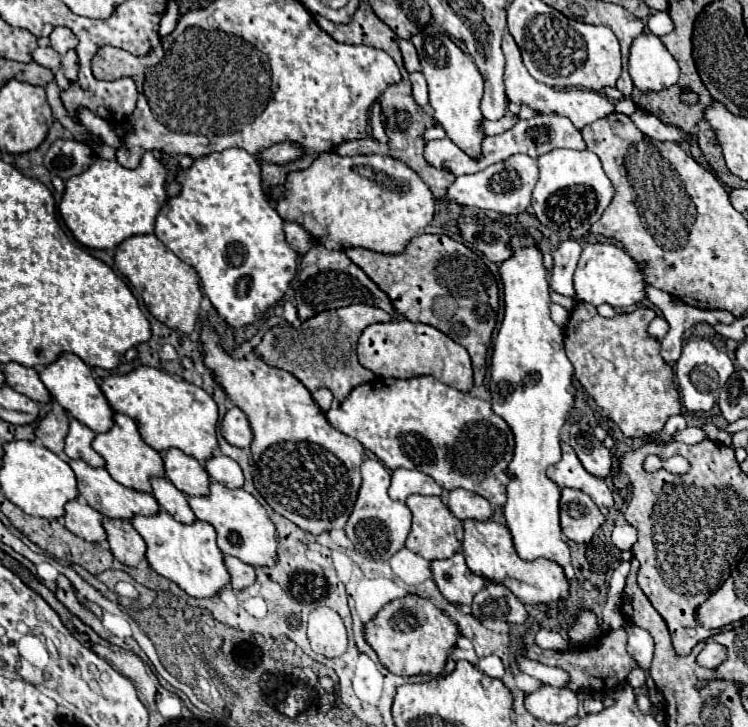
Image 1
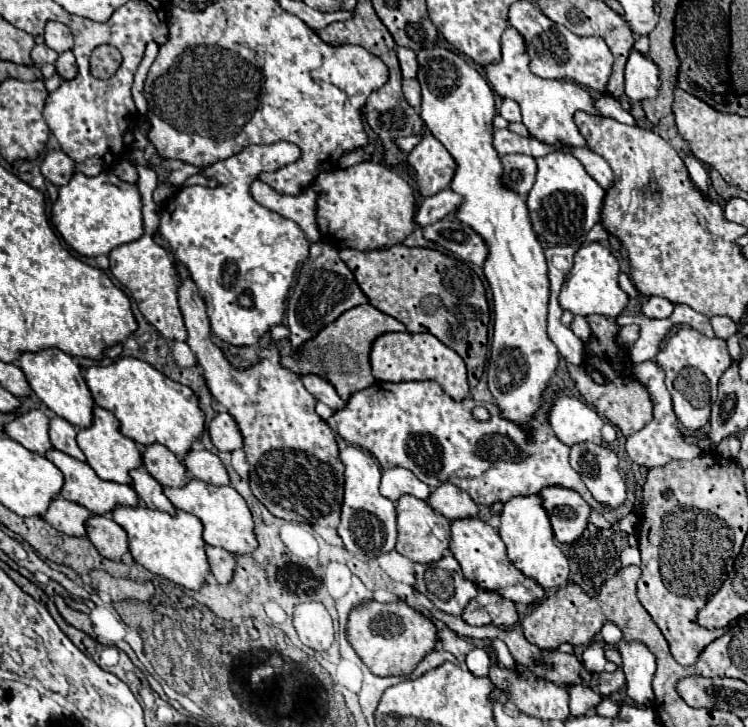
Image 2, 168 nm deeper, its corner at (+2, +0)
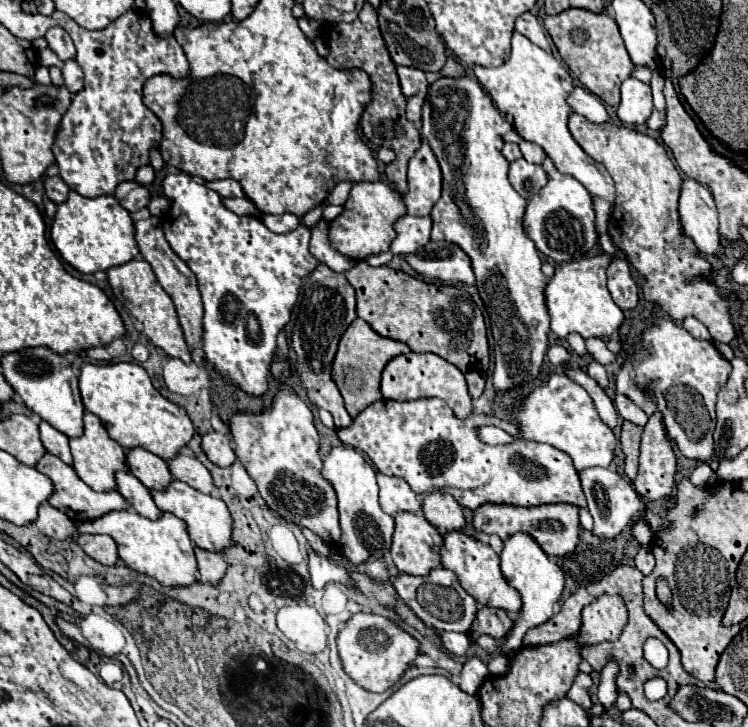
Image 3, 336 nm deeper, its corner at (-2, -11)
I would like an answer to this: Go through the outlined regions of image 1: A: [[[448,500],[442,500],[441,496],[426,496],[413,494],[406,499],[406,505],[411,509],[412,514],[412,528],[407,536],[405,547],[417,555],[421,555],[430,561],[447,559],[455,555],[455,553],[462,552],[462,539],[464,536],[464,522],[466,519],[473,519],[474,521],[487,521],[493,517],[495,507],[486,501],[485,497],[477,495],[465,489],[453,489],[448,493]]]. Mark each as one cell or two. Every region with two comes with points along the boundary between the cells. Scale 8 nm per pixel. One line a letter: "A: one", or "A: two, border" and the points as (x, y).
A: two, border (445, 501), (446, 506), (463, 522)

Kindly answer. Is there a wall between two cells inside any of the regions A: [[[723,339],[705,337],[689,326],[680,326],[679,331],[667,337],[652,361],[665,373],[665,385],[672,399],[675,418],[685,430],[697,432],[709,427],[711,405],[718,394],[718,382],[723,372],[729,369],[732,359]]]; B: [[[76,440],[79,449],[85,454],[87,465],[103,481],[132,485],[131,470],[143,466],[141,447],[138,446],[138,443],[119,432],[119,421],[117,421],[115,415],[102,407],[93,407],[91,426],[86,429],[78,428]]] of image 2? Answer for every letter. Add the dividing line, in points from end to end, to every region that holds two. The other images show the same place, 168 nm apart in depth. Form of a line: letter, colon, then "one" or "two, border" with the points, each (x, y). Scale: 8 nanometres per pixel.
A: one
B: one

